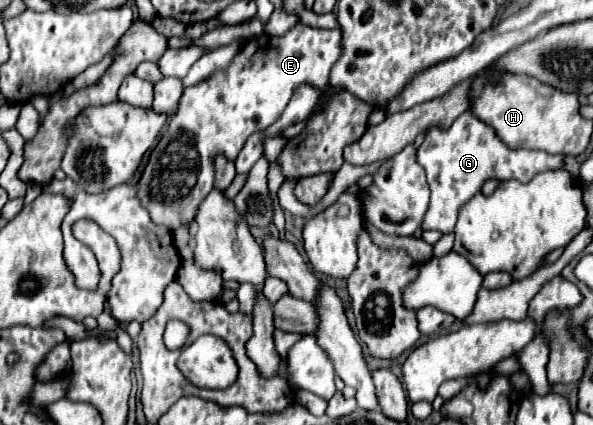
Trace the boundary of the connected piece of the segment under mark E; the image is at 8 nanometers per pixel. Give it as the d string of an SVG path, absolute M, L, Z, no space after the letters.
M296 24L290 32L286 32L280 38L262 34L246 40L228 68L216 70L196 86L184 88L178 110L170 116L168 132L156 144L154 152L150 154L150 162L138 182L138 198L142 206L150 212L150 218L156 224L168 226L170 230L176 230L180 224L190 224L202 198L206 198L206 194L214 188L216 154L224 154L228 160L234 162L250 134L264 130L266 126L274 124L280 118L298 86L310 84L324 92L330 84L330 70L340 56L342 56L342 38L338 30Z

